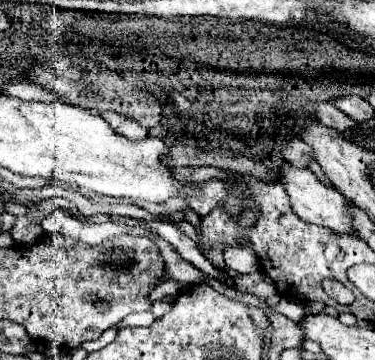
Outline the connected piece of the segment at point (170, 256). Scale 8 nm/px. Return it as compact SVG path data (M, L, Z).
M164 238L156 240L164 260L166 260L166 274L170 274L172 280L178 280L178 282L202 282L204 278L204 272L200 272L198 268L194 268L190 262L182 260L178 256L176 250L172 250L172 246L168 242L164 242Z

